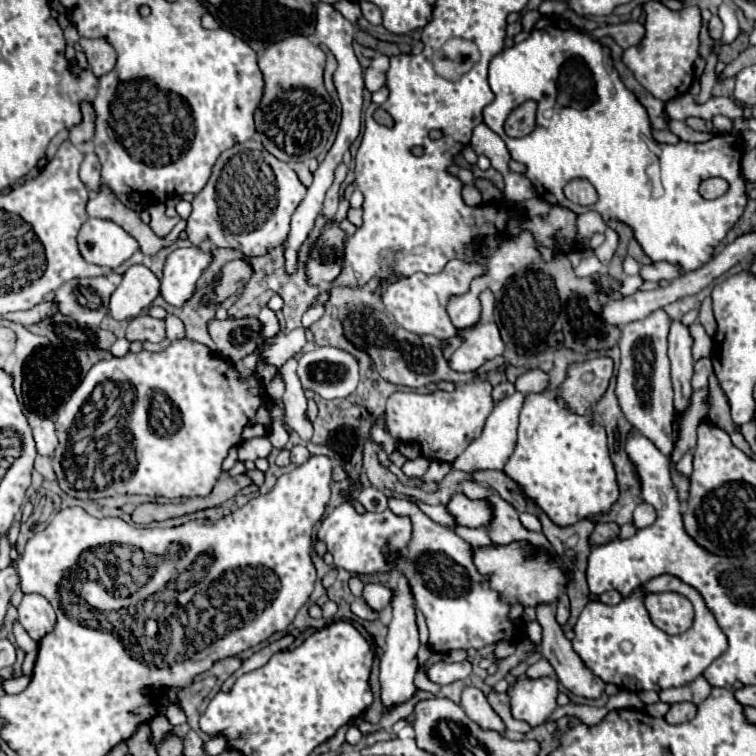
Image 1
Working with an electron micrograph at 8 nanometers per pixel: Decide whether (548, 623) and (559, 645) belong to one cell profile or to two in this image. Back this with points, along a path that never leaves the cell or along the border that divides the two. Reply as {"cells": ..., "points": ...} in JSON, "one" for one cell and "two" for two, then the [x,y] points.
{"cells":"one","points":[[558,634]]}

